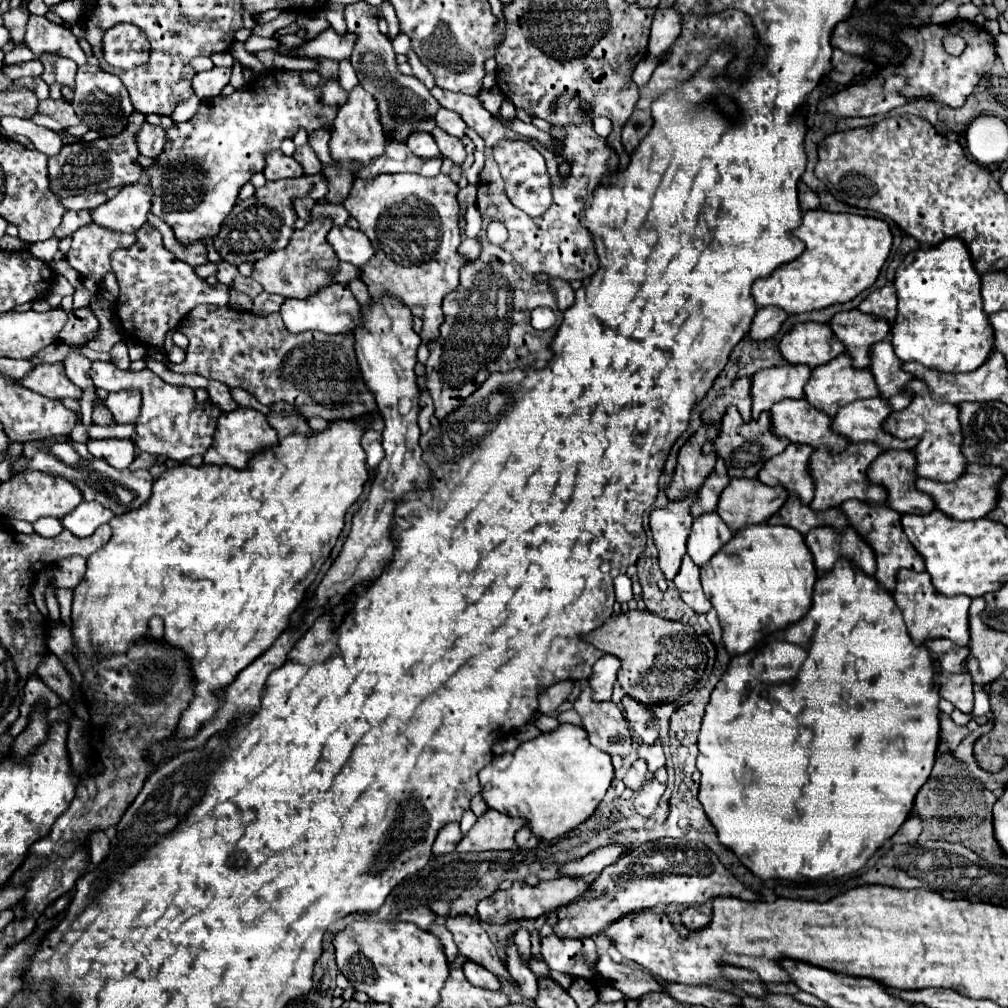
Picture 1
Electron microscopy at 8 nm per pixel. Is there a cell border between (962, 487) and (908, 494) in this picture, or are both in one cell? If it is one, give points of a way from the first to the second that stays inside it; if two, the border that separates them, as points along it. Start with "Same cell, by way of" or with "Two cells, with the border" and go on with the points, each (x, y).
Two cells, with the border (918, 478), (918, 480), (915, 482), (917, 490), (920, 490), (922, 493), (928, 494), (933, 499), (935, 509)

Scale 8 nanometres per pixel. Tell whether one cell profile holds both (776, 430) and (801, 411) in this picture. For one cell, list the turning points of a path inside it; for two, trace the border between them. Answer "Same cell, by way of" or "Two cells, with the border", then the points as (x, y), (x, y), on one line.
Same cell, by way of (797, 422)

